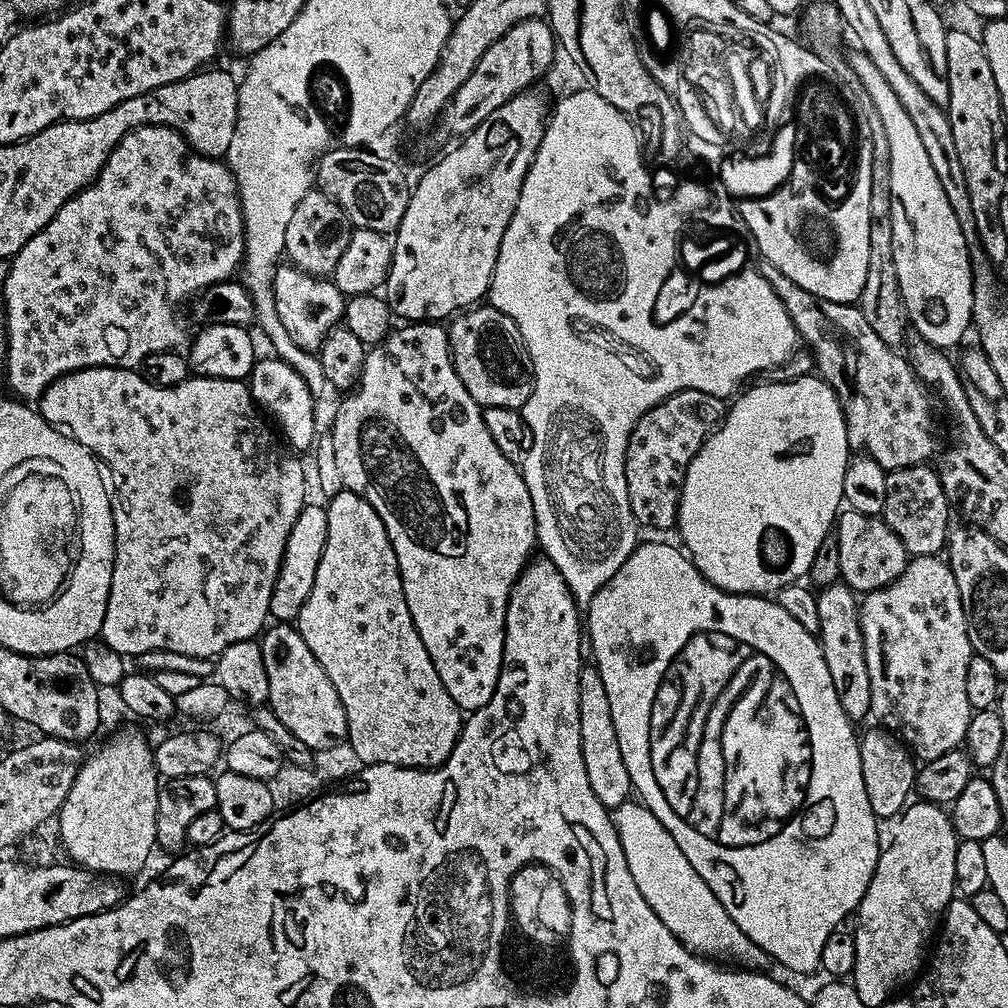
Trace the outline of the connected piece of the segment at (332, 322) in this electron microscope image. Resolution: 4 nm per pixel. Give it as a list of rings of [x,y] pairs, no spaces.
[[[295,266],[284,267],[277,267],[276,277],[272,283],[274,300],[278,306],[278,318],[282,326],[286,326],[286,334],[294,338],[294,342],[303,352],[319,353],[328,341],[328,335],[341,327],[346,297],[336,289],[335,283],[327,279],[306,274]]]

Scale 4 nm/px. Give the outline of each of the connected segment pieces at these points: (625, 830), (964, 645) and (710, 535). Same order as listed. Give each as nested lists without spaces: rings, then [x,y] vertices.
[[[629,802],[619,808],[614,816],[616,826],[620,830],[622,850],[626,854],[626,862],[630,866],[630,874],[634,874],[634,882],[638,882],[638,890],[642,890],[642,898],[650,902],[650,910],[662,918],[662,923],[674,938],[678,938],[689,950],[698,956],[711,958],[716,962],[731,962],[744,970],[755,970],[767,973],[770,958],[726,914],[726,906],[718,902],[714,890],[702,882],[698,870],[686,862],[686,854],[674,842],[670,830],[654,818],[649,808],[643,803]]]
[[[928,558],[909,562],[902,578],[895,580],[889,588],[867,593],[860,606],[866,666],[872,683],[872,712],[888,716],[893,708],[897,718],[912,728],[907,743],[912,748],[920,748],[921,754],[929,761],[957,751],[967,741],[968,727],[974,715],[968,693],[968,671],[974,653],[962,594],[958,594],[958,582],[952,567],[947,562],[941,563],[941,568],[932,564],[935,563]]]
[[[813,374],[798,382],[790,382],[786,386],[770,386],[761,383],[759,387],[750,389],[748,393],[745,391],[735,401],[737,404],[733,408],[731,405],[727,409],[722,423],[708,437],[702,450],[692,460],[688,472],[684,475],[684,486],[680,493],[678,529],[680,528],[680,536],[684,539],[685,544],[683,547],[692,564],[711,582],[714,588],[718,588],[722,592],[731,592],[734,596],[772,598],[783,588],[799,584],[809,575],[818,550],[822,547],[822,542],[825,542],[828,535],[833,533],[834,525],[837,523],[842,512],[842,505],[845,503],[843,482],[846,480],[850,457],[853,455],[854,449],[848,441],[848,427],[840,400],[834,394],[832,387],[820,379],[819,375]]]

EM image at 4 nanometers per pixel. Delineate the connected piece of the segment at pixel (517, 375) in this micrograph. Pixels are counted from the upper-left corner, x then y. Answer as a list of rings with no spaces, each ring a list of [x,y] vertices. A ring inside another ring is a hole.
[[[480,306],[475,310],[465,311],[451,321],[450,339],[452,341],[452,361],[458,370],[458,378],[462,378],[466,390],[470,390],[470,398],[474,398],[474,402],[478,402],[481,409],[505,408],[515,412],[524,409],[526,402],[530,402],[532,397],[534,377],[524,340],[520,336],[518,326],[510,317],[491,306]]]

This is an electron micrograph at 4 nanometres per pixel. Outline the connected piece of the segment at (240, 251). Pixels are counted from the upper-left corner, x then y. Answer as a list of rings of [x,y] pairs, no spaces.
[[[151,124],[145,128],[139,128],[129,134],[128,137],[123,140],[122,143],[114,151],[112,155],[108,157],[107,164],[104,165],[103,172],[100,173],[98,179],[89,184],[83,192],[79,192],[78,195],[73,196],[71,200],[66,201],[62,206],[62,210],[54,217],[40,233],[29,242],[24,249],[16,256],[13,256],[10,261],[10,267],[12,269],[8,272],[8,277],[4,280],[4,308],[8,311],[8,330],[6,330],[7,337],[7,351],[6,358],[8,358],[8,384],[12,387],[11,395],[19,398],[24,402],[36,402],[43,396],[44,391],[48,389],[55,382],[55,380],[61,380],[63,376],[69,376],[71,372],[81,372],[87,368],[131,368],[133,370],[139,369],[141,364],[146,362],[146,358],[150,358],[150,354],[162,354],[163,352],[175,352],[183,349],[184,344],[184,324],[180,321],[180,307],[187,305],[189,301],[205,292],[210,286],[215,284],[226,284],[233,279],[232,276],[237,275],[238,269],[246,258],[246,233],[244,230],[244,211],[240,202],[240,193],[236,186],[236,178],[232,174],[232,169],[228,167],[227,163],[220,160],[212,160],[209,156],[201,156],[193,152],[192,148],[188,144],[187,138],[185,138],[181,132],[176,132],[172,128],[163,128],[157,124]]]

